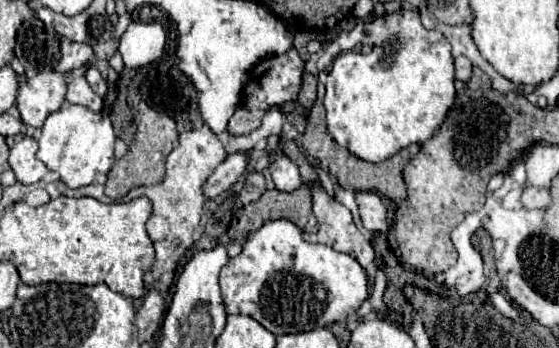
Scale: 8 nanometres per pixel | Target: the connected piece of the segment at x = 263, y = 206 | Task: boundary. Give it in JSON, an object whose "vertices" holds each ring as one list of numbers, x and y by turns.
{"vertices":[[301,185,297,191,291,191,291,193,281,193,277,189,265,191,257,201,236,209,229,226,229,237,233,241,243,243,248,235,258,230,265,224,265,221,273,221,273,219,279,219,279,217,293,221,301,231,307,231,307,233,315,233,317,231,317,221,315,221,313,211,311,211,311,191,309,191,309,185]]}

